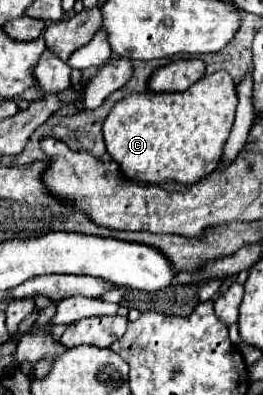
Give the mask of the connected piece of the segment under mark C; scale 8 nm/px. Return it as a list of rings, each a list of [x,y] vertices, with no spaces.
[[[225,72],[203,76],[185,92],[129,94],[125,96],[125,100],[119,100],[111,108],[103,124],[105,146],[111,158],[121,166],[121,172],[131,180],[157,182],[157,184],[173,180],[179,184],[193,184],[217,168],[223,154],[223,144],[227,142],[231,126],[235,122],[235,110],[237,110],[235,82]]]

